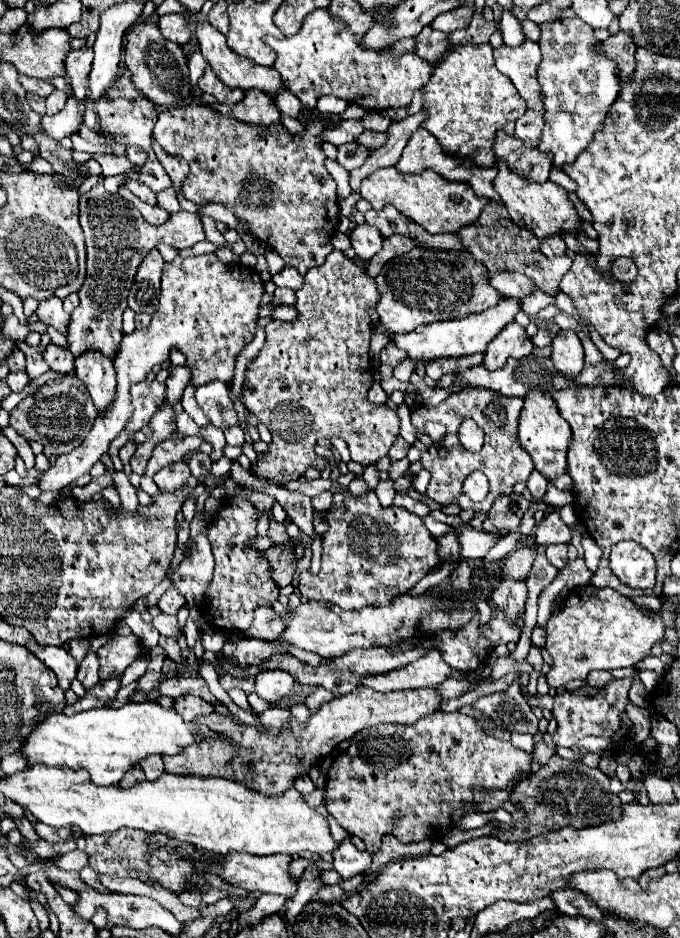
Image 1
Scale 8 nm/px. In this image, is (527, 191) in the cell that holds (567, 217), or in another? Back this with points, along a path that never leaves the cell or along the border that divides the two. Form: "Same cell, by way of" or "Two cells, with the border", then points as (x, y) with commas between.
Same cell, by way of (561, 214)

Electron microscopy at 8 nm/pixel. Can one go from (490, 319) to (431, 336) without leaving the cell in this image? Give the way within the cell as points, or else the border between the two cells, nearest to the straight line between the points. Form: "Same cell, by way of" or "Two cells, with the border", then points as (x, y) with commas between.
Same cell, by way of (461, 326)

